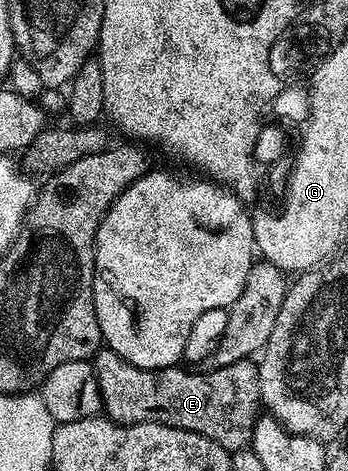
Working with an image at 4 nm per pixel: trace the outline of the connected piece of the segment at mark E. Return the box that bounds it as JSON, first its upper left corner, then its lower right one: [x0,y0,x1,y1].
[92,348,260,437]

